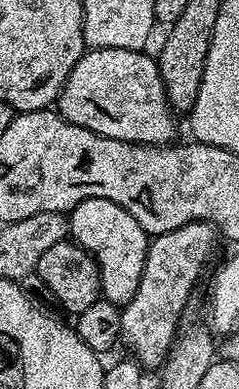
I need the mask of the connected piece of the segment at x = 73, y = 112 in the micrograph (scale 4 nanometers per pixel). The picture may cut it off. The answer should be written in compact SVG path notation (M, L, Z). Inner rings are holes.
M93 47L84 50L83 56L77 61L77 65L73 65L73 69L69 73L69 77L65 81L65 85L61 89L57 100L57 110L65 121L69 121L73 125L81 125L85 129L89 129L93 133L97 133L101 137L109 137L110 139L123 139L126 143L146 143L148 145L167 145L172 142L171 139L175 135L175 118L176 112L171 106L171 102L167 100L165 93L165 85L161 81L161 73L159 65L154 54L147 55L146 50L134 51L133 49L105 49L104 47Z

